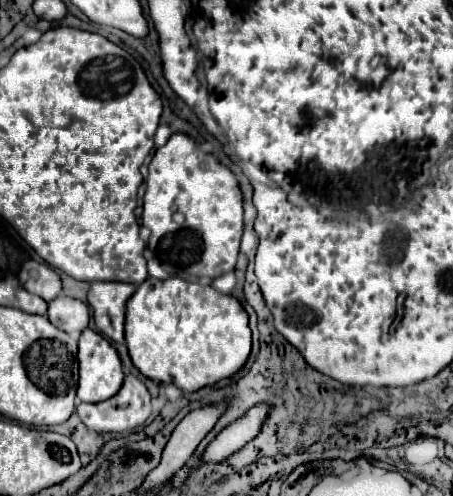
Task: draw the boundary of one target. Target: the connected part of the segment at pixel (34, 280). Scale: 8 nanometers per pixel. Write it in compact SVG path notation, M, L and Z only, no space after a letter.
M35 260L25 261L17 273L21 285L45 301L51 301L61 291L61 279L53 268Z

